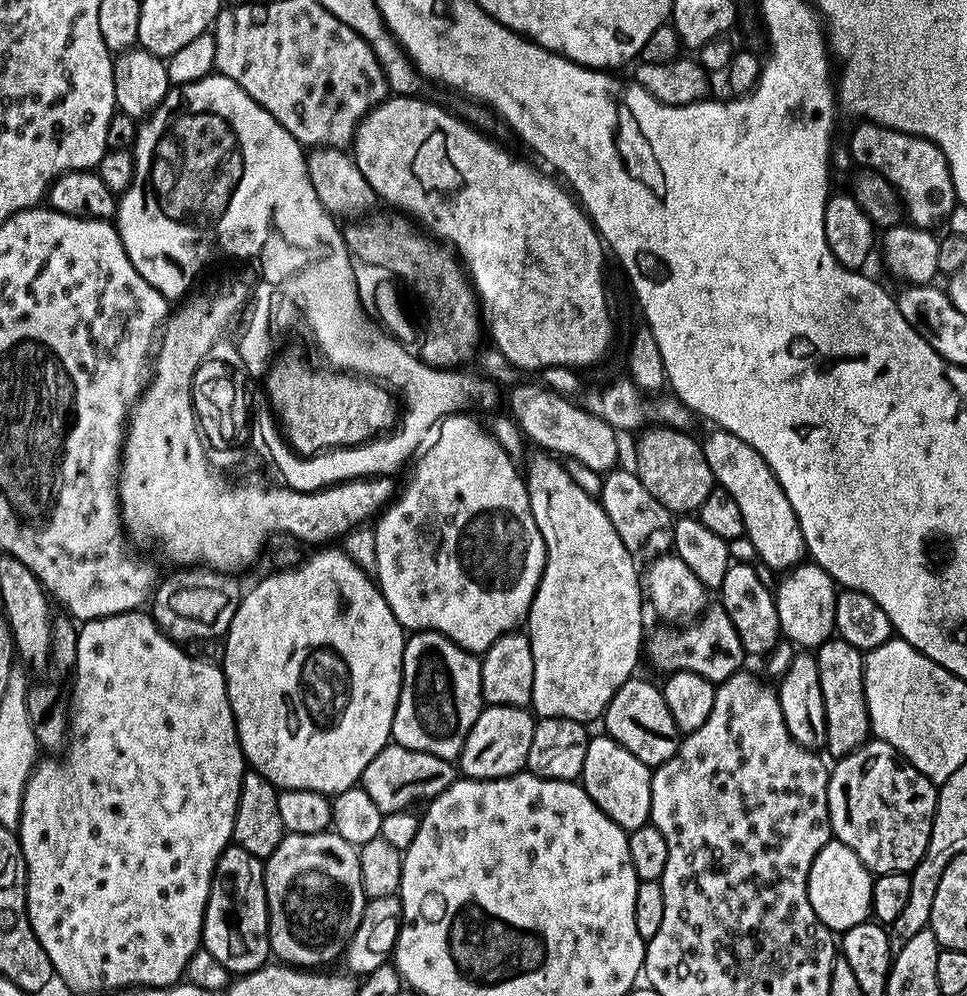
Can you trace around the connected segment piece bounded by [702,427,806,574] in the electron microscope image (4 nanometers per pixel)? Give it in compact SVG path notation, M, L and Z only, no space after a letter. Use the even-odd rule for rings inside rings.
M713 427L708 437L703 437L706 462L710 462L710 470L714 474L717 485L738 502L738 510L742 510L744 535L754 544L756 560L766 567L773 568L776 574L783 574L796 567L805 559L806 549L802 530L798 526L798 518L794 514L794 506L790 506L790 498L778 486L778 478L774 478L774 470L766 466L766 458L742 442L734 434L724 428Z

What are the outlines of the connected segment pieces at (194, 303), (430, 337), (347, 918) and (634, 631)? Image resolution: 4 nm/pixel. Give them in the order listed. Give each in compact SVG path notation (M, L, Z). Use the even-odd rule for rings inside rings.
M226 282L216 284L211 290L201 291L199 294L192 294L179 305L180 309L173 311L168 319L164 321L164 327L158 337L158 347L154 352L154 369L152 379L148 382L148 387L144 393L136 399L132 405L132 411L126 421L126 435L124 437L124 446L122 449L122 463L120 465L120 475L118 477L118 491L120 494L120 519L129 541L137 540L140 544L160 544L160 552L169 560L172 566L203 566L213 568L216 572L227 572L229 574L239 573L239 568L248 568L260 556L260 551L265 551L267 544L277 534L287 534L293 536L299 542L312 544L311 546L324 546L329 542L339 541L347 532L365 523L366 519L373 519L394 497L398 488L395 479L392 476L364 477L362 479L348 480L346 483L334 484L329 488L320 488L314 492L300 492L293 488L282 490L282 492L268 492L262 494L260 490L246 490L246 488L232 488L224 484L222 480L217 479L210 471L209 453L204 453L206 449L205 441L202 439L200 425L196 422L196 411L192 405L192 375L198 370L198 366L203 360L209 359L213 355L212 347L220 340L220 335L235 322L241 319L246 305L249 303L250 293L248 285L242 282Z
M368 214L357 219L343 237L348 250L357 261L377 264L392 272L400 267L400 276L408 283L414 295L420 296L424 307L424 320L428 329L424 332L424 345L418 355L426 364L437 366L464 366L477 355L482 336L482 313L476 289L472 287L459 259L441 241L425 234L409 217L403 214L376 216ZM477 347L477 348L476 348Z
M289 832L278 842L278 850L264 861L266 902L268 903L268 937L270 952L277 961L289 966L316 970L328 966L348 947L354 930L362 918L366 897L362 890L362 874L358 870L357 845L346 842L337 832L294 834Z
M543 450L535 453L537 456L529 455L528 472L526 468L526 483L528 486L528 497L530 498L530 514L534 514L534 522L538 522L538 530L542 534L542 542L546 546L546 558L544 559L544 573L540 579L538 590L534 594L534 602L528 611L526 621L526 635L530 642L530 650L534 654L534 694L530 705L531 711L540 718L566 718L567 720L599 721L604 711L610 706L610 698L618 694L621 686L627 680L637 675L636 667L642 664L642 649L646 644L646 627L644 628L644 608L646 612L646 592L642 587L641 569L636 569L637 557L633 556L626 546L622 546L622 538L618 538L618 530L606 518L606 510L600 505L597 497L590 495L574 478L570 478L567 467L555 455Z

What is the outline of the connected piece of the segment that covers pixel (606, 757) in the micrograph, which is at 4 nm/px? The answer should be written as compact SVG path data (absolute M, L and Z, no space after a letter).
M606 734L593 735L586 746L586 762L582 766L579 779L586 794L620 828L631 830L640 828L650 820L650 782L653 769L638 762L626 746L611 740Z

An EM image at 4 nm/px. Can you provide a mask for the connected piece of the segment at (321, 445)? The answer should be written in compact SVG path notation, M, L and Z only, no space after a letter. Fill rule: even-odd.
M281 351L267 365L264 388L276 411L285 441L301 456L315 456L329 448L364 444L387 433L398 420L398 400L383 383L340 370L311 372L296 352Z

